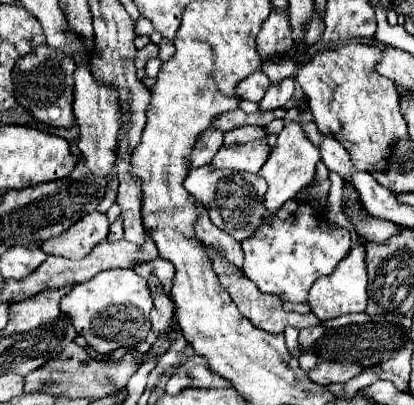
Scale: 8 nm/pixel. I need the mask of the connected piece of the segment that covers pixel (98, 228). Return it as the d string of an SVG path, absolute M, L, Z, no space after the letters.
M100 212L86 214L82 220L72 224L60 236L42 242L42 250L48 256L64 256L70 260L80 260L98 242L106 240L108 226L110 226L110 222L108 222L106 214L100 214Z

